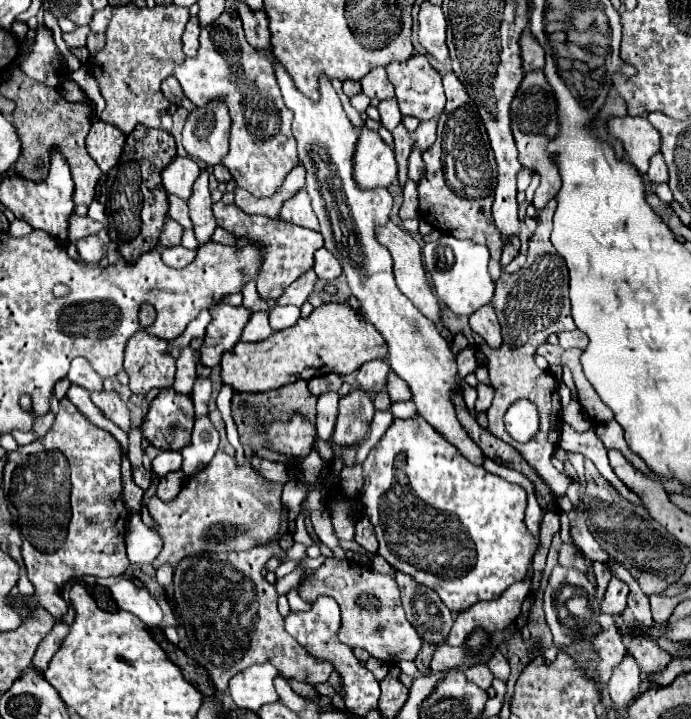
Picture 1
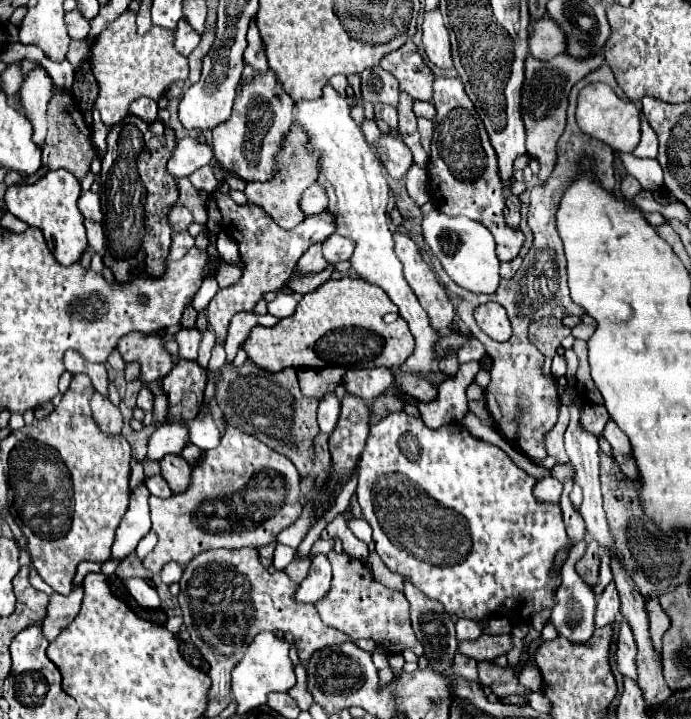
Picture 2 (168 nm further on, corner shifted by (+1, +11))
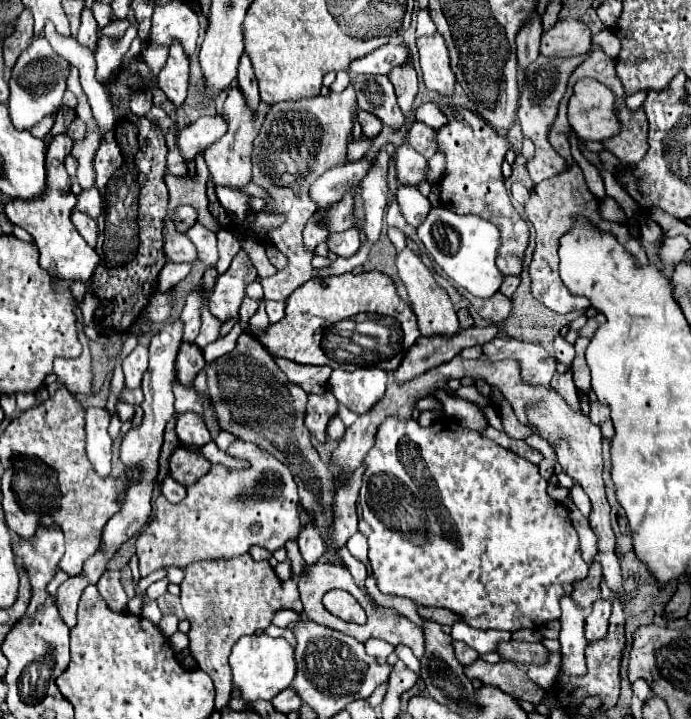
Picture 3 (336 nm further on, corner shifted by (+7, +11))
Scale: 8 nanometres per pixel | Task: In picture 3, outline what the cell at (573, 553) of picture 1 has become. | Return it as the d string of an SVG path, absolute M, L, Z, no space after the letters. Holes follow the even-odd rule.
M593 561L585 581L579 581L573 587L573 593L571 593L573 601L579 603L583 609L589 609L599 599L599 583L601 583L601 565Z

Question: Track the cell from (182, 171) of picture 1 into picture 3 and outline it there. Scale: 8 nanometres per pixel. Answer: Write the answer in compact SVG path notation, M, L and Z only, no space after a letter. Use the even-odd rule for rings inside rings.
M221 115L215 117L199 117L189 127L181 129L177 135L177 147L183 161L193 161L199 153L203 153L209 145L217 143L227 131L227 125Z

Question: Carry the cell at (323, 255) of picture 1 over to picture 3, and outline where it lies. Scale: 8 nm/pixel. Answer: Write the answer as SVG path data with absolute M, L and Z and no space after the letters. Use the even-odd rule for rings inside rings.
M347 229L345 233L331 233L327 239L327 247L339 257L351 257L361 247L357 229Z

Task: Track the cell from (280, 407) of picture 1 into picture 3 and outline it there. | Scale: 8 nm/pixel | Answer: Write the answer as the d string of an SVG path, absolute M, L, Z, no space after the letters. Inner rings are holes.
M247 333L239 337L237 347L231 353L207 365L207 385L221 429L263 447L281 463L289 465L299 487L301 505L315 513L315 525L323 531L331 517L335 475L319 459L319 453L311 443L311 433L305 429L307 393L293 385L269 353L265 353L261 343Z

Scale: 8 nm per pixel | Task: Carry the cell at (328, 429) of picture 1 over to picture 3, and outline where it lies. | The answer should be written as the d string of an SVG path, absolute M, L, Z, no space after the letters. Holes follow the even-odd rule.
M339 415L333 417L333 421L329 421L329 425L327 425L327 437L339 441L343 437L343 431L345 431L345 425L343 425L341 417Z

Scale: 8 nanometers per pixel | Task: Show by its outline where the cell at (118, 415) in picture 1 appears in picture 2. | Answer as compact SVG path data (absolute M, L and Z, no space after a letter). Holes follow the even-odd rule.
M99 393L91 399L91 413L97 423L97 427L107 435L119 435L123 427L123 417L117 405L113 405L107 397L99 397Z

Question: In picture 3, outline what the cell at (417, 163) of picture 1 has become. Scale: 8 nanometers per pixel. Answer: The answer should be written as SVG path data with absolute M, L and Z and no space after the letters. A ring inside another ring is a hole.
M401 185L397 189L397 201L399 201L403 217L413 227L417 227L427 217L429 209L431 209L429 199L423 197L415 185Z

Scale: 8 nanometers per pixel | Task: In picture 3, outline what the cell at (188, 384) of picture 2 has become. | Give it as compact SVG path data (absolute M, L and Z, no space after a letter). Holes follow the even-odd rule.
M181 343L177 361L175 361L175 373L177 373L177 381L185 387L193 387L193 381L197 377L197 373L205 367L205 359L203 353L197 349L197 345L189 345L189 343Z

